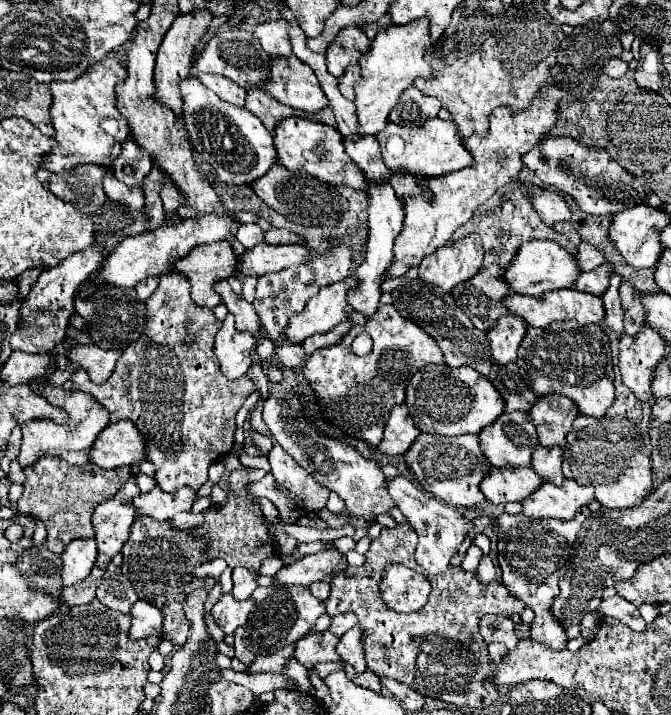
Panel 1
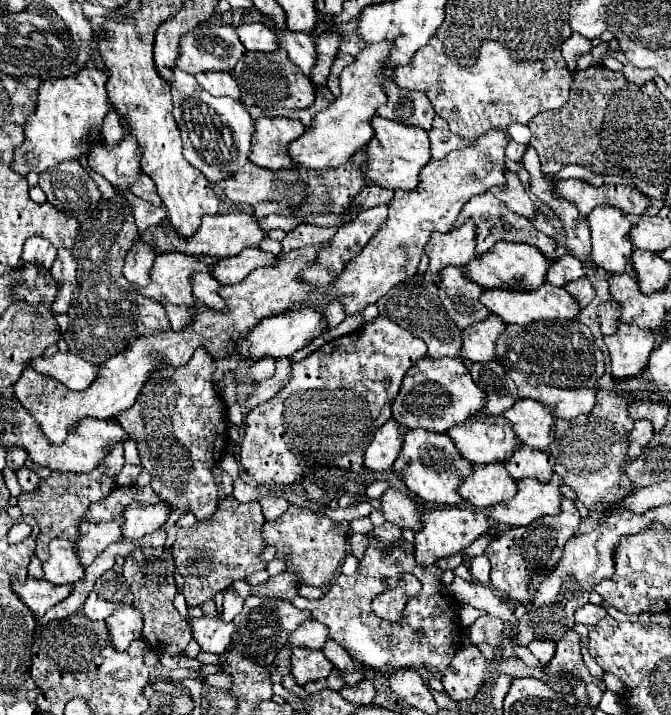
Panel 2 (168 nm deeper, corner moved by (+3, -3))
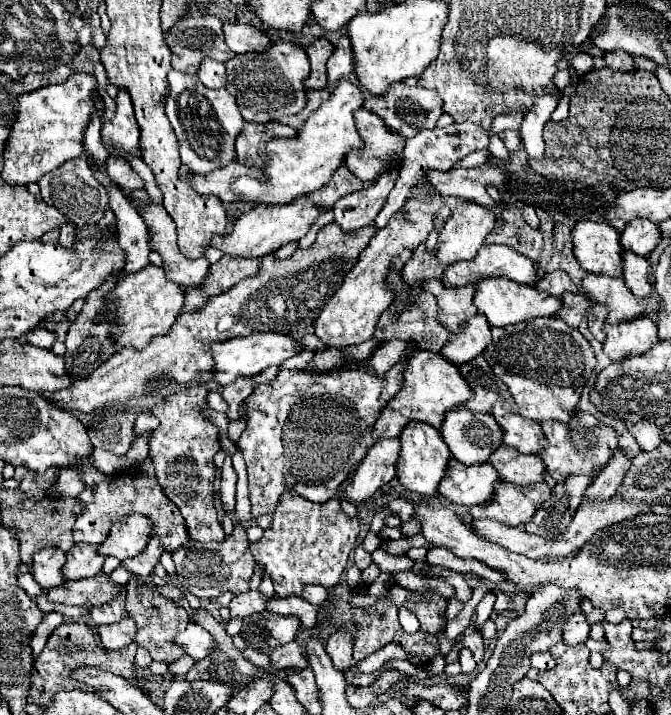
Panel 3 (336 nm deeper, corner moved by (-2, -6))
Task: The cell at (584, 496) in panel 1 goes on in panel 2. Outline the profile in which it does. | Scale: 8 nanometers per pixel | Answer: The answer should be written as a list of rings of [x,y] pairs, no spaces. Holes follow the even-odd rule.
[[[553,476],[547,484],[535,482],[533,478],[525,478],[517,482],[517,494],[509,502],[501,502],[489,508],[489,516],[495,522],[507,526],[527,526],[533,520],[557,514],[561,506],[561,478]]]

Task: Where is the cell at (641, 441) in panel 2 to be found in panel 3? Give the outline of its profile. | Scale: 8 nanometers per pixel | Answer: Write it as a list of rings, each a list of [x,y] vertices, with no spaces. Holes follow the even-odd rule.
[[[616,451],[614,457],[608,461],[608,465],[600,471],[596,481],[586,489],[584,503],[586,501],[608,501],[616,495],[616,489],[620,487],[626,471],[630,469],[632,459],[624,451]]]

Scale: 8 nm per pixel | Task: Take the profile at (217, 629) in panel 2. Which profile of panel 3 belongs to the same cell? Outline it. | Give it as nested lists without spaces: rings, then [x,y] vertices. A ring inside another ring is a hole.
[[[190,621],[188,627],[182,633],[178,633],[178,645],[182,645],[186,649],[186,653],[190,657],[194,657],[196,661],[204,659],[216,647],[210,633],[206,629],[202,629],[200,625],[196,625],[194,621]]]

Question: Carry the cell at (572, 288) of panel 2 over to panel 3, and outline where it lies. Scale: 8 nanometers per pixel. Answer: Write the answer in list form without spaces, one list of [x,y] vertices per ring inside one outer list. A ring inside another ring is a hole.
[[[564,293],[562,301],[564,301],[564,307],[560,309],[558,317],[562,317],[568,325],[578,327],[590,307],[590,299],[584,293]]]

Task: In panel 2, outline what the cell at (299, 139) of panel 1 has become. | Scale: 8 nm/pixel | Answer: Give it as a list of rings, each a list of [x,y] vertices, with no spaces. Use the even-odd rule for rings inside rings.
[[[259,118],[255,120],[253,150],[249,160],[255,166],[281,170],[293,168],[293,160],[287,154],[287,144],[303,134],[303,124],[289,118]]]

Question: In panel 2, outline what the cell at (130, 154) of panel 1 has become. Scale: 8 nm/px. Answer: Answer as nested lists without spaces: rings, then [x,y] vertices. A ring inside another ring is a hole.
[[[113,106],[109,108],[109,114],[105,116],[105,126],[101,128],[103,140],[107,144],[115,144],[121,140],[123,136],[123,126],[121,126],[121,118],[117,118],[117,110],[113,110]]]

